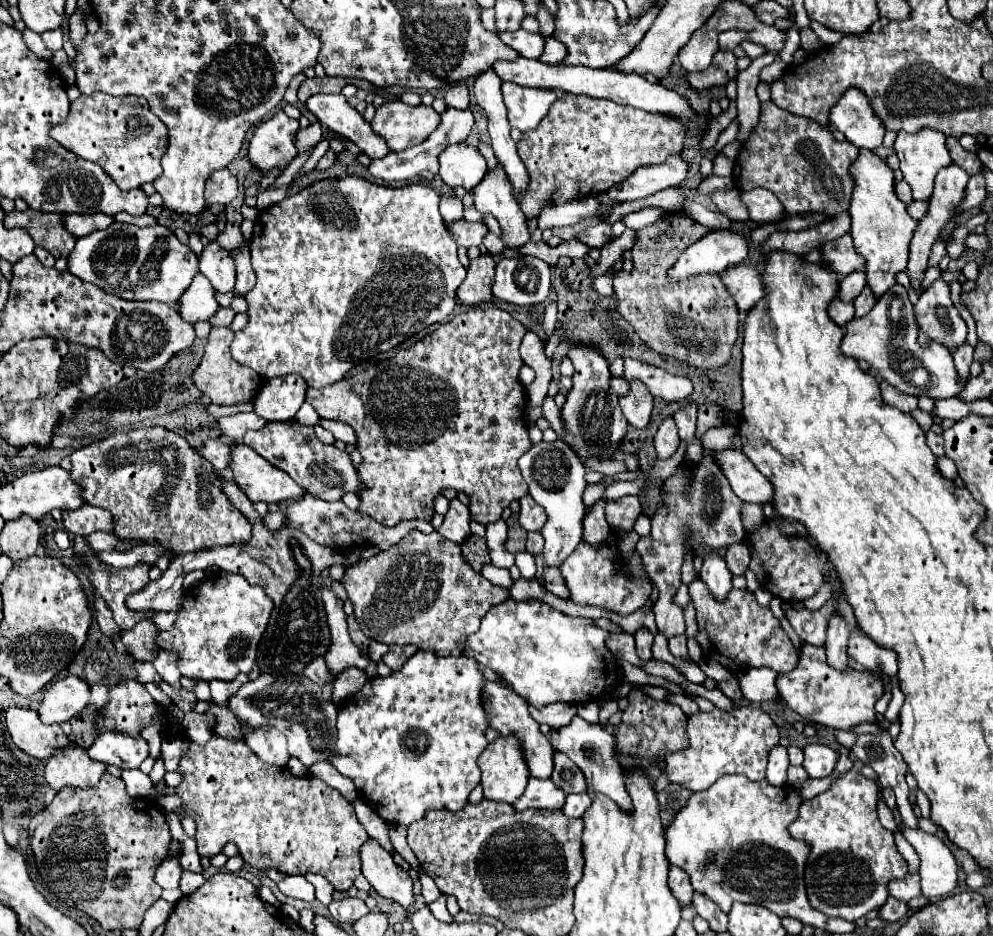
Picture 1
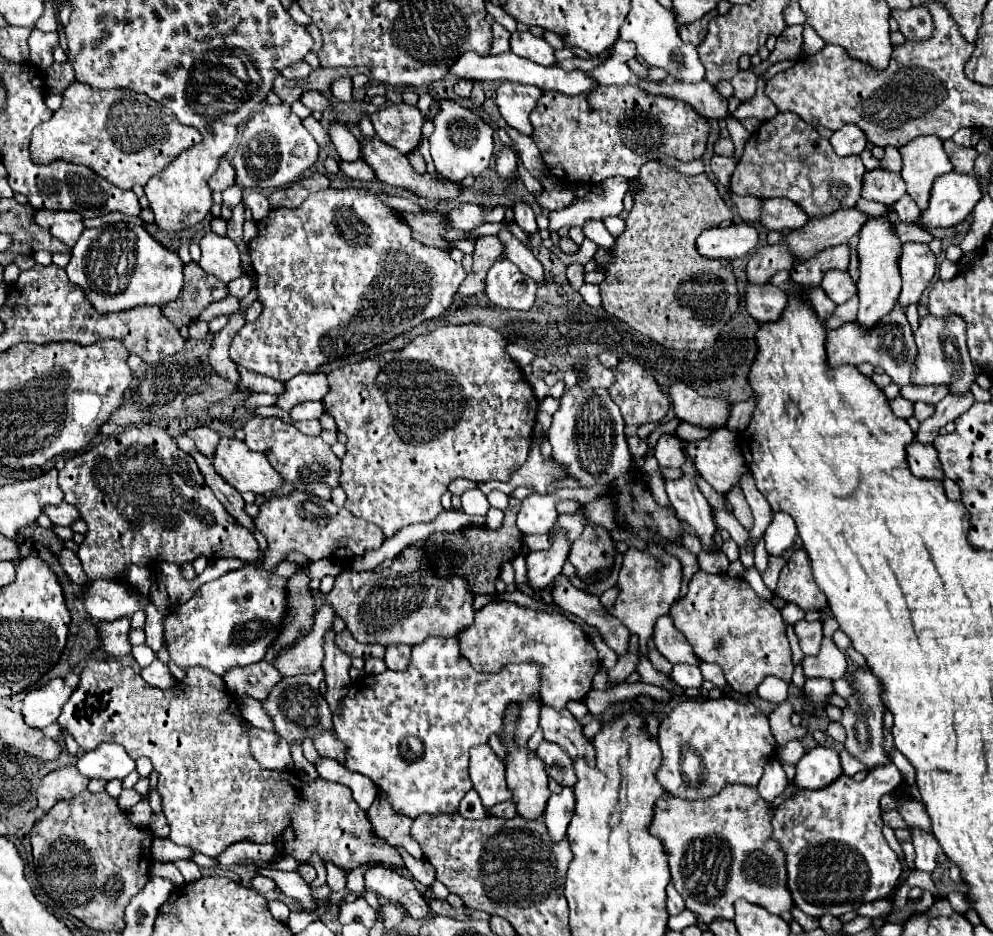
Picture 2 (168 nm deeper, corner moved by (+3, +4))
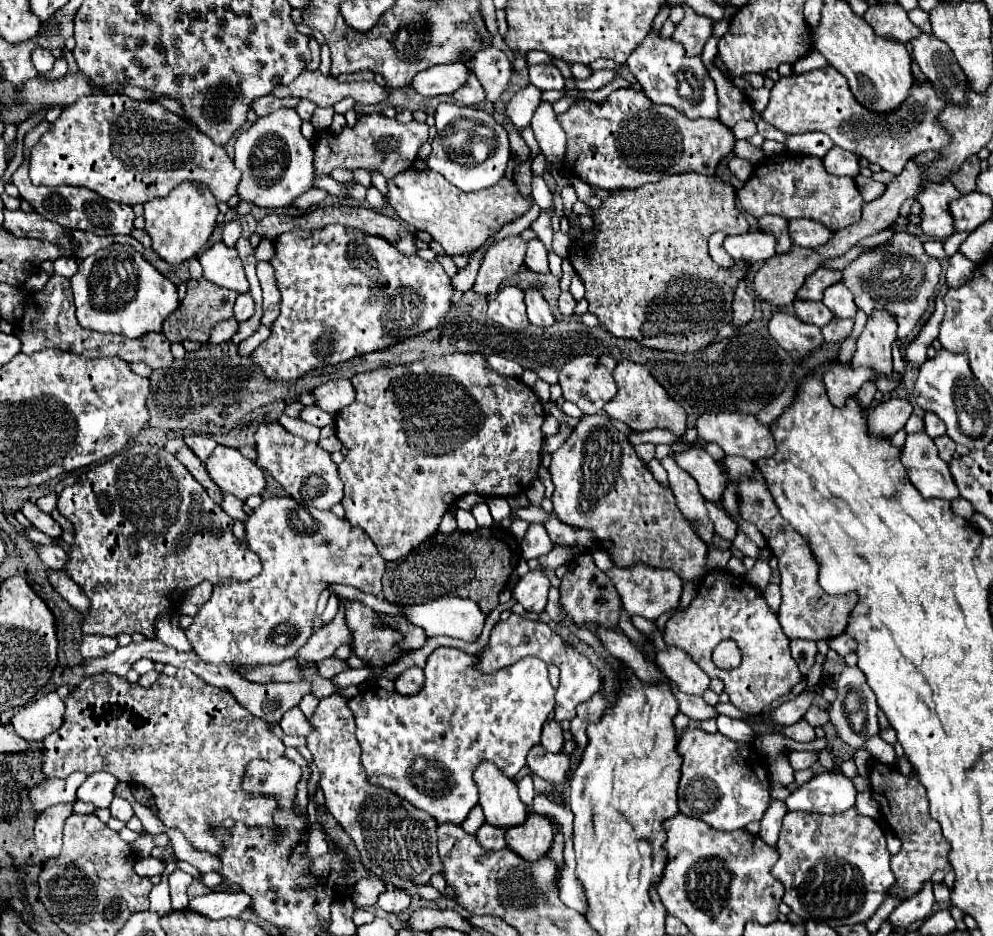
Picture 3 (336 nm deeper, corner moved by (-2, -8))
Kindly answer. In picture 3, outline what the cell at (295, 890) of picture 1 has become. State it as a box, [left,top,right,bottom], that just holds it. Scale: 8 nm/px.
[188,892,250,920]

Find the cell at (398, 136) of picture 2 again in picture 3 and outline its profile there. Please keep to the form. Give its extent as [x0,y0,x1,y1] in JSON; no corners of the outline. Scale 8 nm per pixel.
[314,112,428,180]

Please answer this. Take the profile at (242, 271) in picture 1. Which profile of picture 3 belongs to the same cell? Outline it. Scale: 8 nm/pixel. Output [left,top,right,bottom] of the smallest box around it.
[234,292,254,322]

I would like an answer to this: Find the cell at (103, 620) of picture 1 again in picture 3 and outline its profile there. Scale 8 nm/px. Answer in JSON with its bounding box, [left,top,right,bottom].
[34,544,66,570]

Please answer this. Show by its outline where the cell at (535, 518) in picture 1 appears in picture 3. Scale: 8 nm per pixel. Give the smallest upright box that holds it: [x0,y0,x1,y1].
[520,524,554,560]

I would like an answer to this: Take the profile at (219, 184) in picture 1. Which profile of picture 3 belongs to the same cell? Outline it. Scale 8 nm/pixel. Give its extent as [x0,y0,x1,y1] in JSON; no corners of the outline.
[30,96,242,204]

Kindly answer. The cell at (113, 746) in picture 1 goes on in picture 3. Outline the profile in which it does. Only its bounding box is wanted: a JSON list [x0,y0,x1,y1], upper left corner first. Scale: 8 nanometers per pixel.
[76,772,118,808]

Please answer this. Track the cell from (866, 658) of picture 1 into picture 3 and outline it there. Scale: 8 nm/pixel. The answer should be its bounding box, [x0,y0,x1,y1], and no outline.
[828,634,856,656]

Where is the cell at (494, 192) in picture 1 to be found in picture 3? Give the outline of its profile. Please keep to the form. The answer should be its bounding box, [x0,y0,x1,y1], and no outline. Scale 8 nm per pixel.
[526,288,554,326]

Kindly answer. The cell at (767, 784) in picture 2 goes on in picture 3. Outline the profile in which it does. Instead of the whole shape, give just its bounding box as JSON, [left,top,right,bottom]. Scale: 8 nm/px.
[758,802,786,848]

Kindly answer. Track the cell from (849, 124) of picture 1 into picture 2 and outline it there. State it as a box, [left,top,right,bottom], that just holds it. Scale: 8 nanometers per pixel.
[829,124,867,156]

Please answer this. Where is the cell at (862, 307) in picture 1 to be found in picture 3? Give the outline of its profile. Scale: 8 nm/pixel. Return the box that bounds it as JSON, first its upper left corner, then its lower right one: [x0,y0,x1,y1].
[822,318,854,342]

